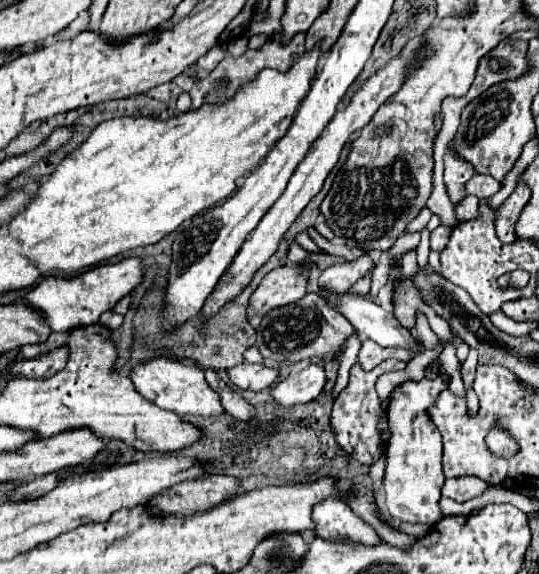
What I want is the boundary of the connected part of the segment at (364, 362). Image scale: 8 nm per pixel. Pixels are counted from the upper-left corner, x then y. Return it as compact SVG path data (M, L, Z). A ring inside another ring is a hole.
M370 339L362 342L359 350L359 365L365 371L373 369L381 361L385 361L387 357L393 357L399 361L409 361L413 355L411 355L411 351L405 351L405 349L382 348Z

